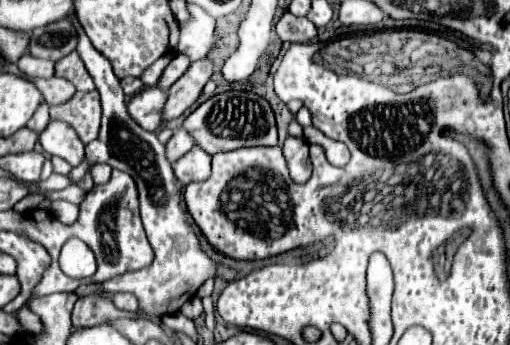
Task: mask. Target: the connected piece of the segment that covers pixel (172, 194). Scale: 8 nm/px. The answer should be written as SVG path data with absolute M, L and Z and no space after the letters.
M76 24L78 44L76 52L82 58L86 70L94 78L94 84L102 96L102 124L100 134L86 146L86 160L90 166L104 162L112 168L128 172L138 186L140 192L140 214L144 222L146 236L150 246L154 248L154 262L148 268L126 272L122 278L116 276L106 280L102 286L108 292L130 292L138 298L140 312L144 316L162 318L164 314L178 312L180 306L190 300L196 290L202 286L204 280L216 274L216 264L206 256L200 248L198 236L194 234L192 220L184 210L182 204L182 184L176 180L166 154L164 146L156 138L154 132L142 130L126 112L126 98L120 86L120 80L112 72L112 64L92 46L88 36L84 34L82 26Z

